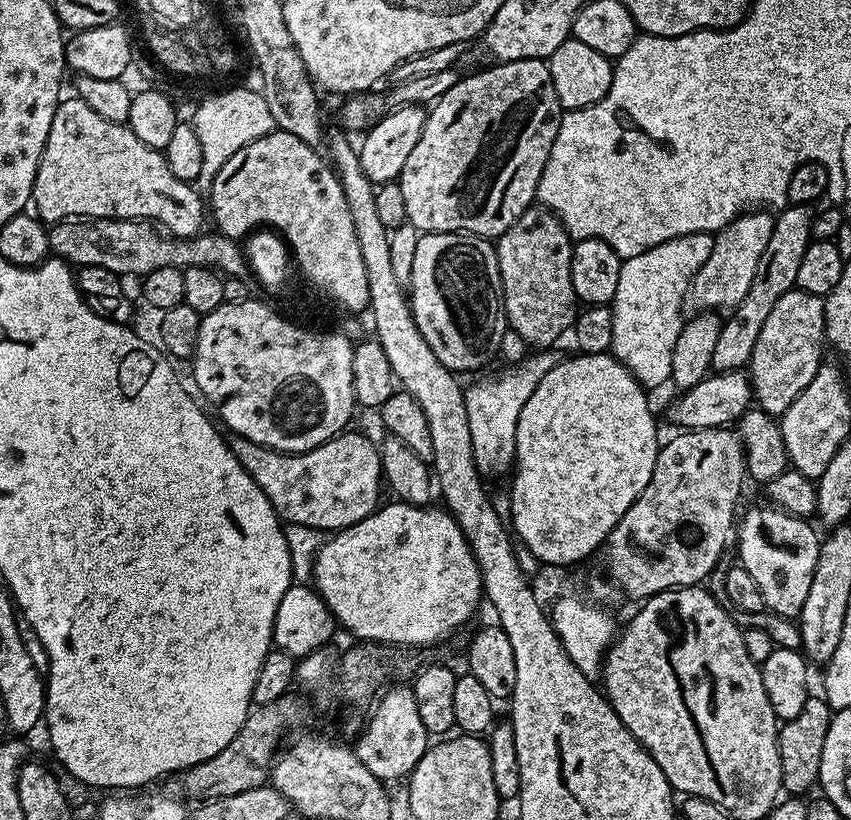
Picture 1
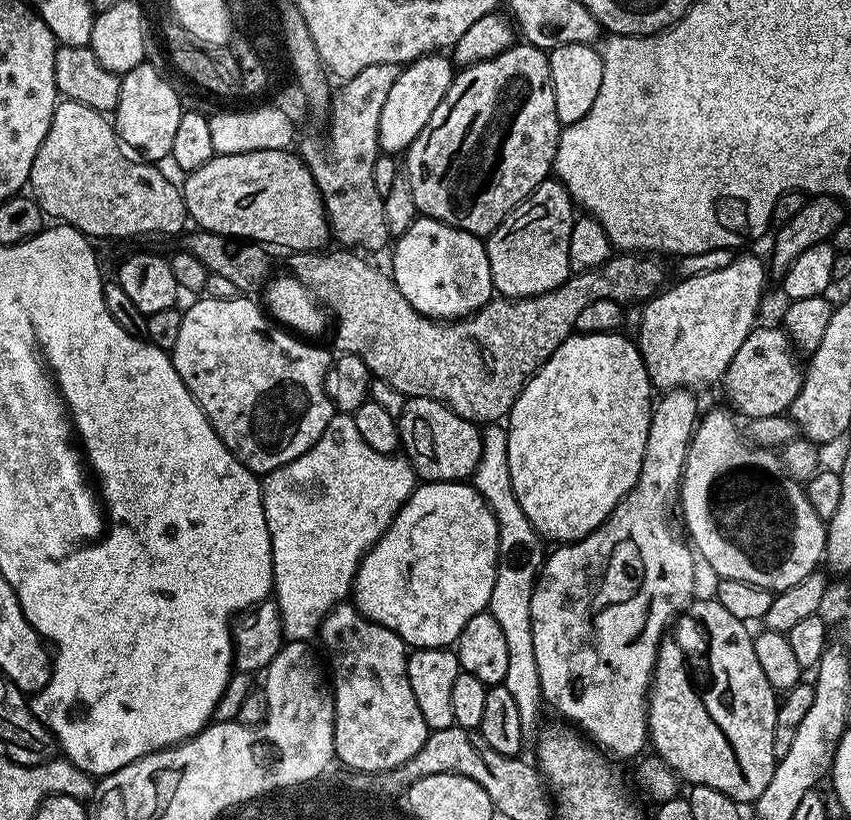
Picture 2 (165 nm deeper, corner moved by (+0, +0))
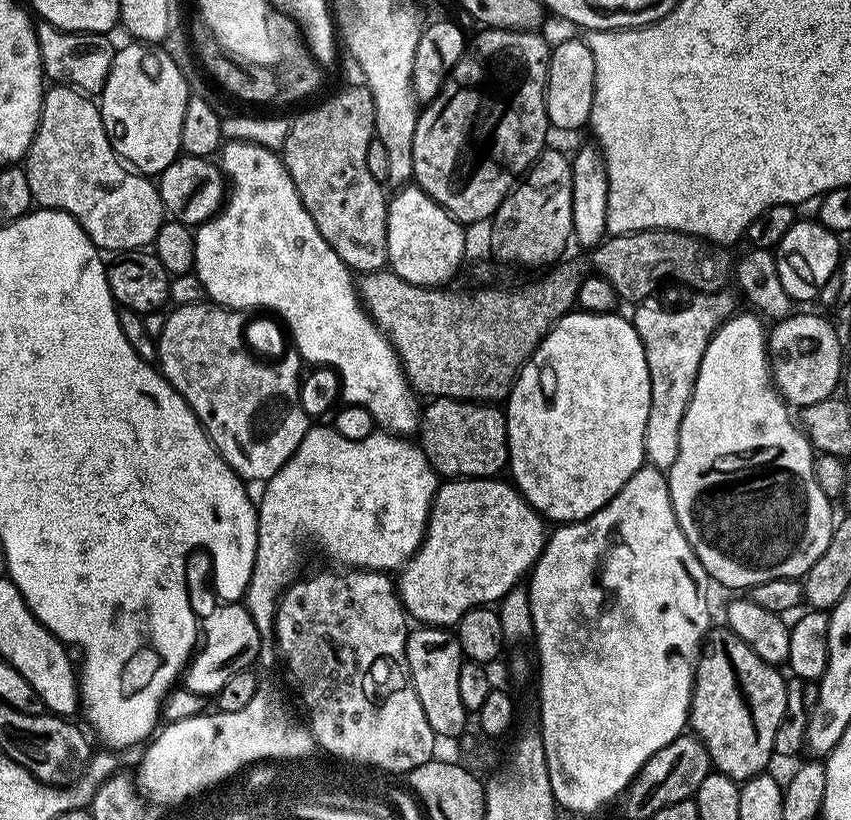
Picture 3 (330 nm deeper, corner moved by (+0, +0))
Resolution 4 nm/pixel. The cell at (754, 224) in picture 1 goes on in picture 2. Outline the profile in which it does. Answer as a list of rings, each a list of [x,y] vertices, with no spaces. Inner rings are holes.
[[[740,254],[725,269],[677,279],[673,288],[665,287],[643,305],[638,347],[653,389],[701,390],[723,381],[730,358],[757,327],[760,300],[766,293],[764,272],[766,276],[763,259]]]

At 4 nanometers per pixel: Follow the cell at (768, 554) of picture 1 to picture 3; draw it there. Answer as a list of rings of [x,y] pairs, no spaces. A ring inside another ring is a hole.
[[[737,311],[729,320],[724,321],[720,329],[708,339],[706,354],[702,354],[702,362],[698,366],[698,378],[694,382],[692,397],[680,423],[678,458],[674,462],[674,466],[667,469],[666,472],[674,514],[678,518],[682,534],[686,534],[698,562],[702,562],[702,566],[715,583],[717,580],[724,588],[744,588],[744,590],[750,590],[755,584],[770,582],[774,578],[795,580],[804,577],[810,570],[810,566],[814,566],[814,562],[818,562],[818,558],[822,558],[822,550],[826,550],[826,546],[830,546],[834,527],[834,515],[832,516],[834,504],[824,493],[816,477],[816,456],[813,446],[808,441],[808,435],[794,419],[789,405],[785,404],[773,381],[772,366],[768,359],[768,332],[765,321],[755,311],[747,311]]]

